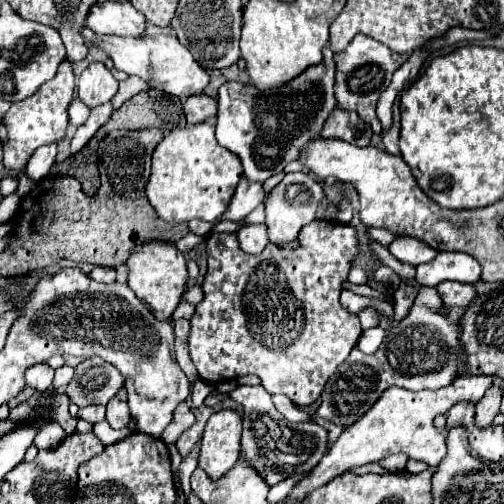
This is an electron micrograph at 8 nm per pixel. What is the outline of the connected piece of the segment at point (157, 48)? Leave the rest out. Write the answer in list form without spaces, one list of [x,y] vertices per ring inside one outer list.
[[[89,28],[81,30],[81,34],[85,40],[97,42],[97,46],[113,58],[115,68],[145,78],[151,84],[151,88],[163,90],[179,98],[187,98],[191,94],[201,94],[209,84],[209,74],[195,62],[189,50],[185,50],[185,46],[181,46],[181,42],[177,42],[173,34],[161,32],[145,38],[97,38],[97,34],[93,34],[93,30]]]

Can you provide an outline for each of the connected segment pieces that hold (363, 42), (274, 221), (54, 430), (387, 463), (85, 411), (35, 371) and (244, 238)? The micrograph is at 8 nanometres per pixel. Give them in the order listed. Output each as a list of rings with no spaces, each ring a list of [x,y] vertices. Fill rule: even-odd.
[[[359,34],[351,40],[351,44],[335,54],[335,66],[337,66],[337,82],[335,82],[335,96],[337,102],[341,106],[345,106],[345,110],[357,110],[361,114],[361,118],[365,118],[365,122],[371,124],[375,134],[383,132],[381,122],[377,120],[377,98],[381,94],[381,90],[385,90],[385,86],[389,86],[389,78],[393,76],[393,72],[407,60],[405,54],[395,54],[391,52],[385,44],[381,44],[375,38],[369,38],[365,34]]]
[[[305,172],[287,174],[271,190],[271,194],[267,198],[267,220],[265,222],[271,226],[271,244],[283,246],[283,244],[295,242],[301,228],[315,220],[317,206],[321,204],[323,198],[325,198],[325,192],[323,192],[321,184],[317,180],[313,180],[309,174],[305,174]]]
[[[47,424],[35,436],[37,448],[57,448],[65,438],[65,430],[59,424]]]
[[[395,454],[395,456],[389,456],[389,458],[383,458],[377,462],[381,468],[389,470],[389,472],[401,472],[405,470],[405,464],[407,464],[407,458],[405,454]]]
[[[85,406],[79,408],[79,416],[91,424],[105,420],[105,406]]]
[[[33,364],[25,372],[25,382],[27,382],[27,386],[31,386],[39,392],[49,390],[51,382],[53,382],[53,368],[47,364]]]
[[[249,224],[237,230],[237,240],[239,240],[239,248],[247,254],[261,254],[263,248],[267,246],[267,238],[265,238],[265,224]]]

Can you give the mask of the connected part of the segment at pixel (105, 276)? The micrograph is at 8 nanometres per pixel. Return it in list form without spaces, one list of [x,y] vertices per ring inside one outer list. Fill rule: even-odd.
[[[95,266],[89,276],[95,280],[95,282],[115,282],[117,280],[117,272],[115,268],[105,268],[105,266]]]

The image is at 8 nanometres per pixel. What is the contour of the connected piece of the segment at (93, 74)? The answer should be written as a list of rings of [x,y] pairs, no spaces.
[[[93,62],[81,72],[79,82],[77,82],[77,96],[89,108],[111,100],[115,92],[117,92],[117,80],[105,68],[103,62]]]

